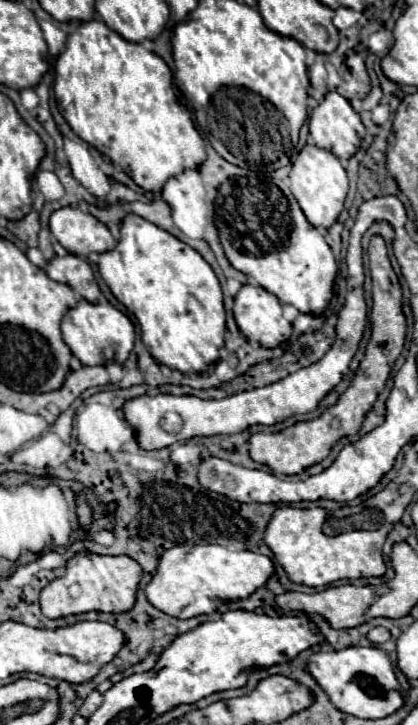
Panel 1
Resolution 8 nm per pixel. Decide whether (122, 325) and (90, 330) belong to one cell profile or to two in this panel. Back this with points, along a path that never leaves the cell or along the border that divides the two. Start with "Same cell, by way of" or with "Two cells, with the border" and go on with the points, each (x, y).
Same cell, by way of (90, 331)

